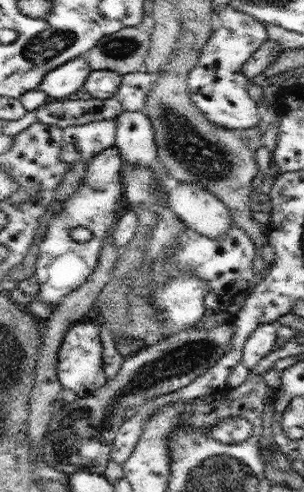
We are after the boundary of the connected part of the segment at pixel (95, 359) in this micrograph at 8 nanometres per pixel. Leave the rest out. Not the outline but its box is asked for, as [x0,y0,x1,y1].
[58,323,106,398]

